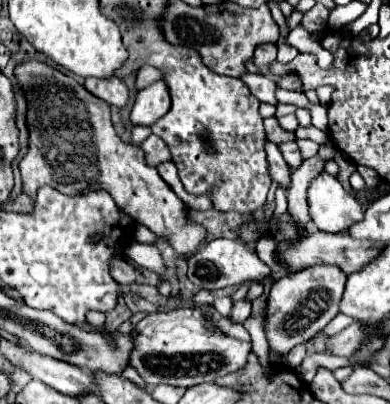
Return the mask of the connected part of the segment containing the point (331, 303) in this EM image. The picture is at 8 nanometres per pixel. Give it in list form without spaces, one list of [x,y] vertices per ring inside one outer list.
[[[317,264],[305,270],[277,278],[267,302],[265,334],[275,352],[285,356],[293,346],[305,344],[321,332],[331,318],[339,314],[339,302],[345,292],[347,276],[335,264]]]

